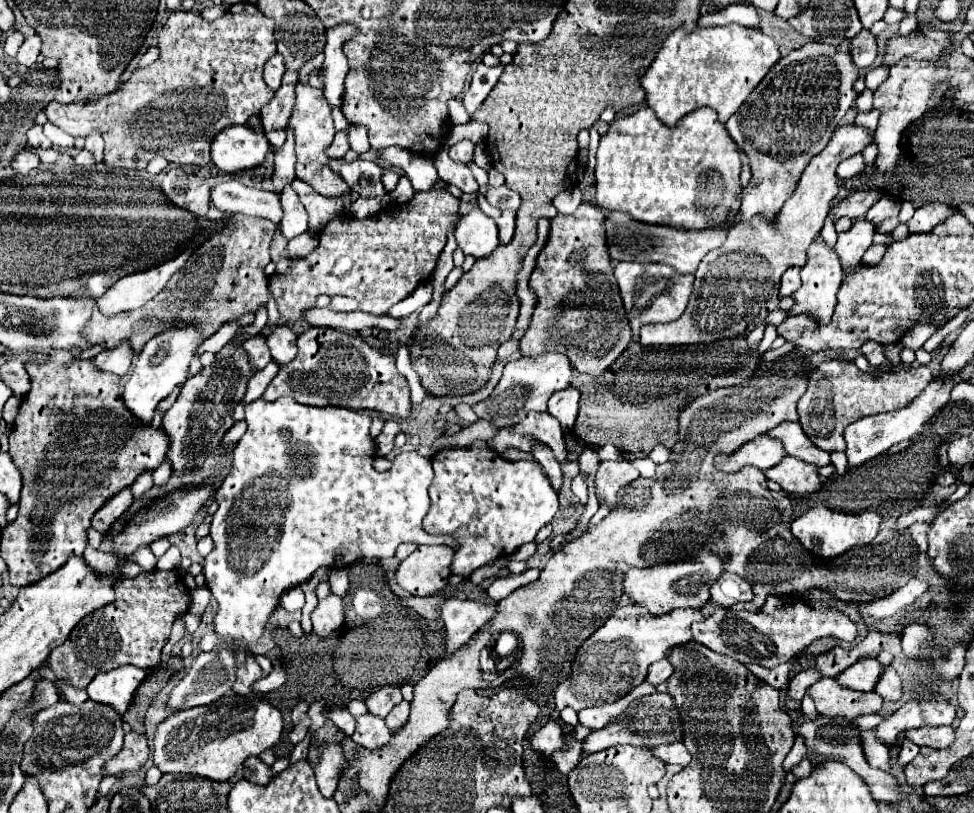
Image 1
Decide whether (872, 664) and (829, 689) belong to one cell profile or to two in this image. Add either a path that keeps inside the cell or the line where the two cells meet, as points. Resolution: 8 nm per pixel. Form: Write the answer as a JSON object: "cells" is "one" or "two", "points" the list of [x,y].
{"cells":"two","points":[[835,678],[837,679],[837,682],[839,684],[849,687],[850,689],[854,689],[854,691],[872,692],[874,690]]}

